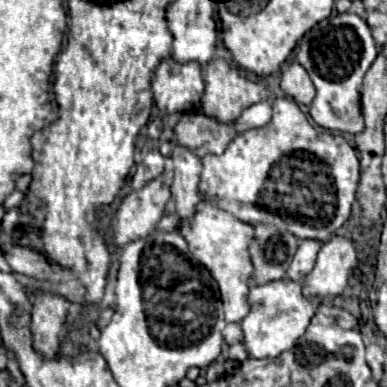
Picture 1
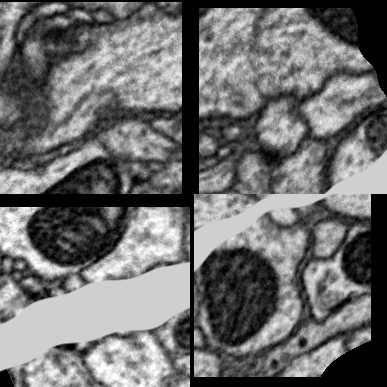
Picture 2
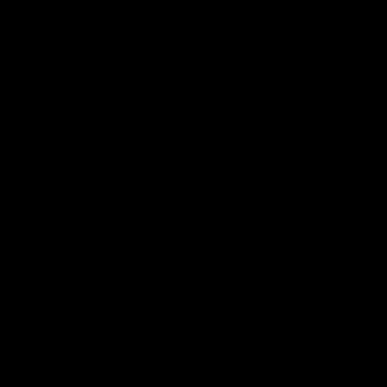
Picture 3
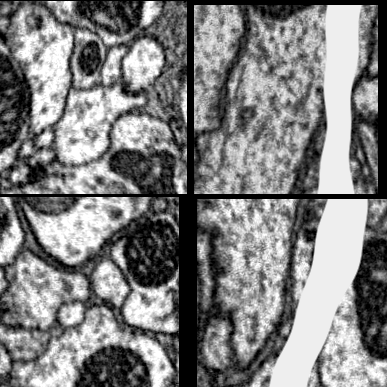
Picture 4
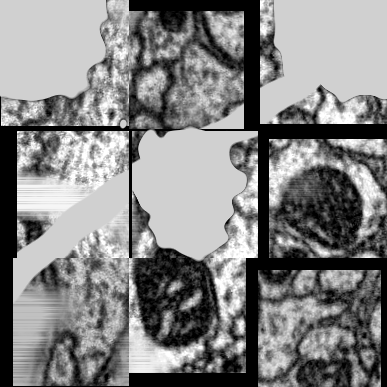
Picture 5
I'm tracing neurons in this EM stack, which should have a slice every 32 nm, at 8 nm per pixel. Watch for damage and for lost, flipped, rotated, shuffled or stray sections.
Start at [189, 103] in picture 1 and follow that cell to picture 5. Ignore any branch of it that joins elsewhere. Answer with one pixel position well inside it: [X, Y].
[150, 87]

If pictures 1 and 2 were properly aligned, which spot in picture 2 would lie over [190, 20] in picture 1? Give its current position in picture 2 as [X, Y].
[341, 97]

